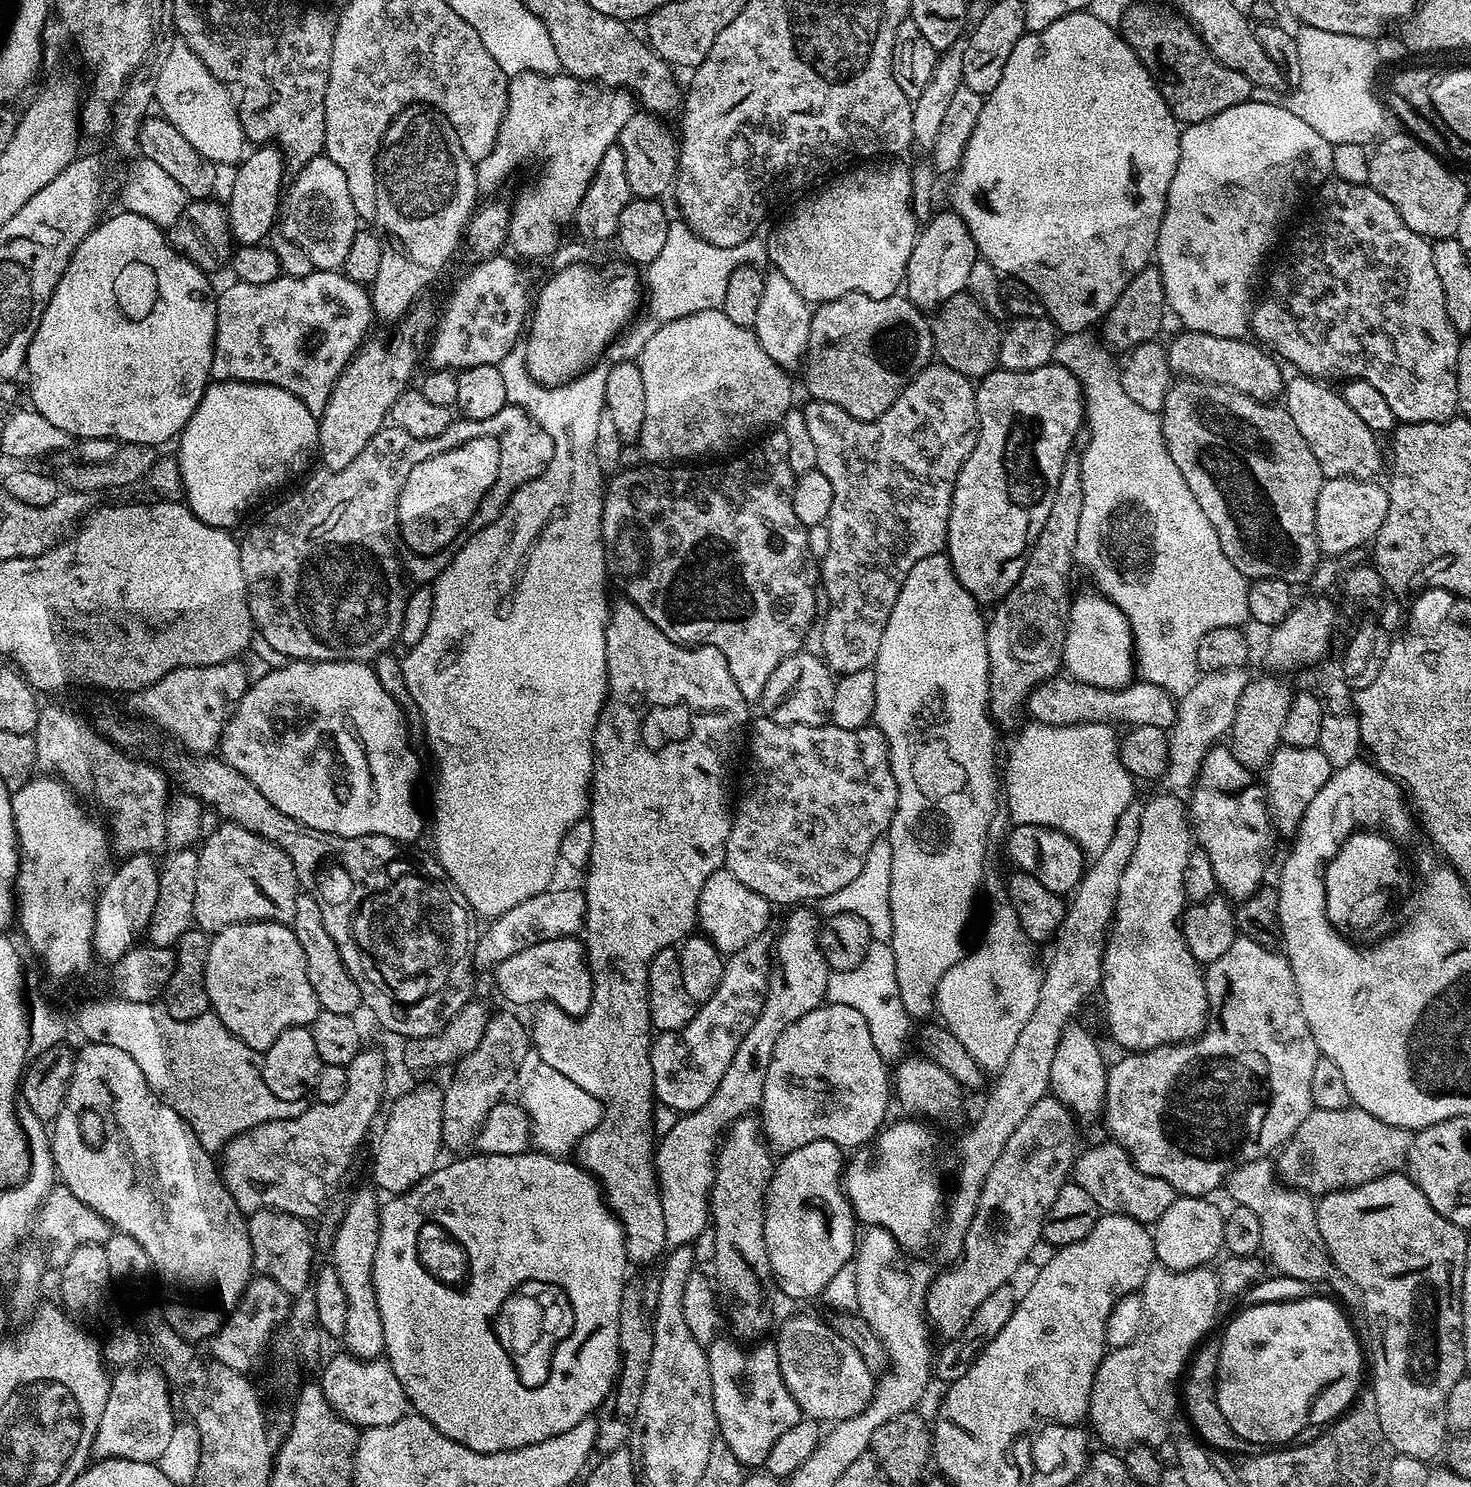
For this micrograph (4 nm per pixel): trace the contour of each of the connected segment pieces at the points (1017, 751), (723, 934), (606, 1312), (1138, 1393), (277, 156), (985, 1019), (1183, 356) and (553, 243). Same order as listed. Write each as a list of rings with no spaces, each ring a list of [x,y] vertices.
[[[1028,722],[1019,729],[1016,741],[1008,752],[1008,769],[1002,772],[1002,792],[1008,795],[1008,812],[1013,816],[1016,824],[1041,824],[1043,828],[1057,828],[1059,832],[1065,832],[1075,844],[1089,857],[1095,858],[1099,852],[1106,850],[1110,838],[1118,826],[1118,818],[1122,818],[1122,810],[1126,810],[1133,803],[1132,784],[1134,777],[1122,766],[1120,761],[1120,745],[1118,743],[1117,729],[1110,724],[1074,724],[1074,725],[1048,725],[1037,722]]]
[[[725,867],[706,878],[706,886],[702,886],[702,894],[696,903],[699,931],[725,954],[740,952],[757,939],[763,933],[760,931],[767,926],[771,912],[774,912],[773,905],[762,898],[762,894],[754,894],[750,886],[742,886],[742,882],[738,882],[738,878],[734,878],[734,874],[730,874]]]
[[[529,1150],[522,1154],[473,1154],[456,1158],[453,1164],[445,1168],[437,1167],[424,1176],[419,1182],[408,1189],[391,1197],[389,1204],[385,1203],[380,1209],[380,1233],[378,1234],[378,1254],[374,1254],[374,1294],[378,1294],[378,1310],[382,1314],[382,1330],[384,1331],[384,1346],[388,1364],[398,1374],[398,1382],[402,1382],[402,1390],[406,1394],[411,1411],[415,1415],[426,1418],[446,1438],[454,1442],[462,1442],[462,1446],[470,1446],[470,1450],[479,1452],[513,1452],[516,1448],[525,1448],[538,1442],[546,1442],[546,1438],[554,1438],[563,1432],[569,1432],[578,1422],[589,1419],[604,1403],[605,1398],[612,1393],[616,1385],[616,1377],[620,1375],[620,1347],[618,1346],[618,1310],[622,1306],[622,1290],[629,1279],[628,1267],[630,1261],[626,1242],[624,1241],[624,1227],[620,1219],[608,1207],[604,1193],[600,1190],[596,1178],[590,1175],[579,1163],[560,1156],[549,1156],[547,1152]]]
[[[1154,1266],[1146,1274],[1146,1282],[1142,1289],[1142,1297],[1144,1300],[1144,1315],[1146,1319],[1140,1331],[1140,1335],[1134,1338],[1129,1345],[1122,1346],[1121,1348],[1113,1348],[1105,1355],[1104,1361],[1098,1366],[1098,1370],[1094,1374],[1094,1382],[1092,1383],[1090,1398],[1088,1399],[1087,1423],[1092,1423],[1093,1429],[1091,1428],[1091,1431],[1094,1433],[1094,1436],[1094,1431],[1096,1431],[1097,1438],[1104,1443],[1101,1445],[1107,1446],[1112,1450],[1127,1450],[1138,1444],[1160,1446],[1160,1443],[1167,1438],[1168,1431],[1172,1428],[1172,1419],[1175,1418],[1176,1412],[1178,1416],[1178,1385],[1181,1383],[1182,1377],[1186,1371],[1186,1365],[1201,1341],[1211,1333],[1208,1331],[1211,1330],[1212,1323],[1216,1320],[1216,1311],[1220,1308],[1220,1298],[1222,1299],[1220,1278],[1219,1275],[1208,1266],[1203,1268],[1191,1268],[1185,1272],[1175,1272],[1163,1266]]]
[[[260,146],[252,151],[245,155],[235,169],[236,177],[232,180],[232,189],[228,192],[228,200],[226,199],[228,225],[237,245],[258,244],[269,239],[273,231],[271,228],[274,228],[278,220],[282,187],[286,182],[284,153],[279,148]]]
[[[1000,890],[992,896],[988,904],[988,921],[984,924],[984,933],[980,936],[980,945],[969,951],[946,974],[942,974],[942,982],[938,982],[934,997],[934,1008],[942,1021],[943,1027],[970,1050],[970,1058],[974,1058],[988,1074],[999,1074],[1010,1062],[1010,1054],[1018,1043],[1018,1036],[1030,1022],[1030,1014],[1034,1014],[1034,1005],[1038,1003],[1040,982],[1042,979],[1041,969],[1036,969],[1032,961],[1033,941],[1029,940],[1022,926],[1018,922],[1018,916],[1014,906],[1010,902],[1007,891]]]
[[[1187,330],[1181,333],[1166,344],[1168,365],[1177,377],[1209,380],[1261,402],[1275,401],[1283,393],[1286,376],[1280,373],[1281,365],[1259,343],[1248,338],[1214,338],[1214,334]]]
[[[523,72],[508,82],[508,109],[502,118],[494,150],[476,165],[476,186],[481,193],[492,192],[515,168],[523,166],[535,156],[544,159],[540,177],[510,204],[507,243],[524,256],[548,256],[560,244],[560,231],[576,219],[576,211],[586,194],[588,184],[594,178],[606,150],[610,150],[620,139],[622,126],[632,117],[633,93],[597,86],[591,80],[579,80],[567,74],[543,76],[537,72]]]

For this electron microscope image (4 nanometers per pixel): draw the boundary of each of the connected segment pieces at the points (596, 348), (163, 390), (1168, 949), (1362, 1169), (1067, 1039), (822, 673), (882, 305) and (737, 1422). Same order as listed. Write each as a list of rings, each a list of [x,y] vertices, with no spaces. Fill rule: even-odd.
[[[572,264],[558,271],[554,276],[550,277],[545,282],[544,286],[541,288],[538,294],[536,306],[535,308],[532,308],[530,323],[528,326],[528,329],[530,328],[528,340],[526,342],[526,346],[523,345],[522,348],[524,360],[527,362],[528,373],[531,374],[534,380],[538,381],[539,384],[546,385],[548,387],[556,387],[558,385],[568,383],[569,380],[572,380],[574,377],[587,371],[589,368],[593,367],[599,361],[597,359],[601,356],[602,352],[604,351],[605,353],[609,349],[609,346],[631,325],[631,322],[639,313],[639,306],[641,309],[644,300],[644,288],[642,285],[641,277],[639,280],[636,274],[637,269],[628,264],[621,265],[622,266],[608,266],[606,268],[594,271],[590,267],[584,266],[582,264]]]
[[[117,211],[117,216],[109,220],[101,219],[89,232],[87,238],[76,247],[72,261],[66,266],[64,277],[58,282],[42,318],[38,330],[28,347],[26,376],[28,372],[28,392],[32,395],[31,407],[42,418],[47,418],[54,426],[66,430],[74,438],[93,440],[94,438],[113,439],[117,442],[144,443],[162,446],[167,440],[175,441],[180,431],[190,422],[198,402],[202,402],[212,375],[212,347],[216,337],[216,296],[212,292],[209,273],[203,272],[197,264],[190,262],[169,242],[165,229],[159,228],[148,218],[133,212]]]
[[[1176,794],[1163,795],[1154,797],[1142,807],[1138,846],[1134,846],[1134,854],[1130,854],[1130,862],[1126,862],[1126,870],[1122,870],[1122,883],[1118,885],[1108,943],[1104,945],[1102,993],[1108,1028],[1124,1050],[1136,1054],[1143,1054],[1163,1044],[1183,1044],[1195,1040],[1203,1034],[1210,1019],[1202,965],[1186,946],[1180,929],[1180,918],[1186,907],[1182,874],[1186,874],[1186,858],[1194,847],[1194,832],[1190,827],[1185,801],[1183,804],[1180,801],[1183,799]]]
[[[1355,1106],[1346,1110],[1322,1110],[1313,1108],[1311,1114],[1294,1130],[1294,1134],[1284,1144],[1279,1153],[1278,1172],[1285,1184],[1295,1187],[1309,1194],[1323,1194],[1337,1192],[1339,1188],[1353,1188],[1359,1184],[1370,1182],[1379,1176],[1385,1176],[1388,1172],[1401,1171],[1407,1165],[1413,1133],[1407,1128],[1390,1126],[1374,1114],[1366,1114],[1366,1110]]]
[[[1076,1023],[1067,1024],[1058,1042],[1058,1050],[1054,1050],[1054,1062],[1050,1062],[1048,1087],[1051,1095],[1062,1101],[1072,1111],[1077,1121],[1099,1121],[1104,1111],[1109,1065],[1104,1064],[1104,1056],[1100,1053],[1095,1038],[1082,1025]]]
[[[801,650],[788,656],[778,666],[766,681],[766,690],[762,690],[758,707],[761,708],[763,719],[773,720],[779,724],[827,724],[831,710],[831,699],[834,698],[836,680],[834,674],[828,669],[827,664],[815,651]]]
[[[851,292],[819,305],[812,313],[808,349],[802,361],[807,395],[813,400],[830,402],[859,420],[876,420],[886,414],[903,388],[927,364],[933,363],[932,326],[929,317],[924,316],[927,315],[915,308],[904,294],[870,298],[861,292]]]
[[[717,1338],[706,1349],[716,1427],[719,1439],[730,1446],[730,1454],[734,1454],[740,1464],[756,1470],[767,1465],[774,1442],[802,1419],[802,1413],[783,1381],[775,1343],[757,1343],[743,1348],[739,1339],[731,1339]]]

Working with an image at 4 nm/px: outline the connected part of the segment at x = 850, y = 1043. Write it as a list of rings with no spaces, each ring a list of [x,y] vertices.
[[[825,1002],[782,1030],[782,1038],[778,1038],[778,1046],[774,1046],[774,1058],[768,1067],[758,1119],[764,1139],[780,1154],[793,1152],[815,1140],[829,1140],[841,1150],[860,1150],[867,1140],[868,1143],[875,1141],[885,1127],[889,1119],[888,1100],[890,1104],[890,1068],[882,1054],[878,1054],[874,1038],[870,1038],[866,1018],[850,1006]]]

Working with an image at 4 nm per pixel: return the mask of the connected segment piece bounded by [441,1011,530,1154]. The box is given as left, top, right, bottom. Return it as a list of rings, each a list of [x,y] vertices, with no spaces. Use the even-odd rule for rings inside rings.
[[[493,1011],[489,1015],[482,1040],[472,1053],[466,1054],[455,1063],[456,1073],[453,1074],[448,1088],[443,1089],[441,1142],[447,1151],[464,1154],[475,1145],[476,1136],[490,1110],[494,1110],[494,1106],[507,1097],[504,1095],[511,1088],[513,1091],[520,1067],[529,1050],[530,1032],[525,1021],[523,1024],[512,1012]]]

